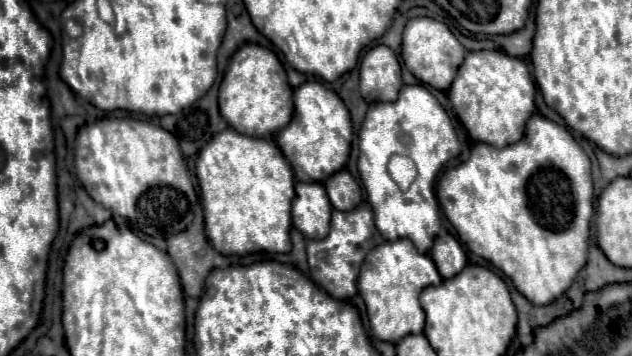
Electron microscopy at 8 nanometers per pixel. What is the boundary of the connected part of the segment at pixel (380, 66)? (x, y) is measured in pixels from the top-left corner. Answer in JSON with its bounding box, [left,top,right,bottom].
[360,45,402,103]

